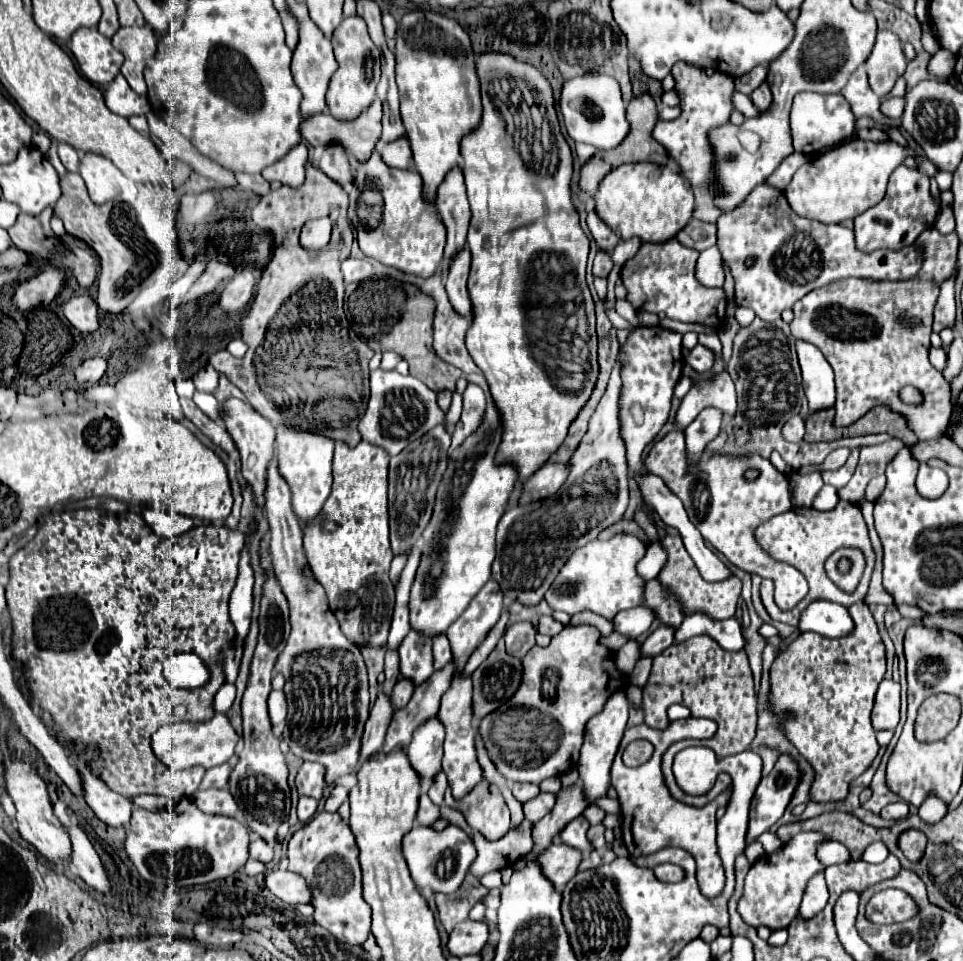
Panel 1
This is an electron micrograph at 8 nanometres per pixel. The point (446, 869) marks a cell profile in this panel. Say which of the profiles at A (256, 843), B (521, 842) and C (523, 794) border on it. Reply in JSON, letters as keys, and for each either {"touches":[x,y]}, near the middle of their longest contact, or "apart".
{"A":"apart","B":{"touches":[476,854]},"C":"apart"}

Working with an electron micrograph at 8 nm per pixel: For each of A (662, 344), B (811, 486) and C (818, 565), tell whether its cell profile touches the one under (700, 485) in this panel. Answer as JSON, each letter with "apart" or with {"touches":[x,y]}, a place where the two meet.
{"A":{"touches":[646,466]},"B":{"touches":[790,491]},"C":{"touches":[760,543]}}

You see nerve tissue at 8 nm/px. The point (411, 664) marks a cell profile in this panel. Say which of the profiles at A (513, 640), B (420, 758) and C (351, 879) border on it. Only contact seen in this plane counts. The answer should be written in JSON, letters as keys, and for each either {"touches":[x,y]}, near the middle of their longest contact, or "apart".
{"A":"apart","B":"apart","C":"apart"}

